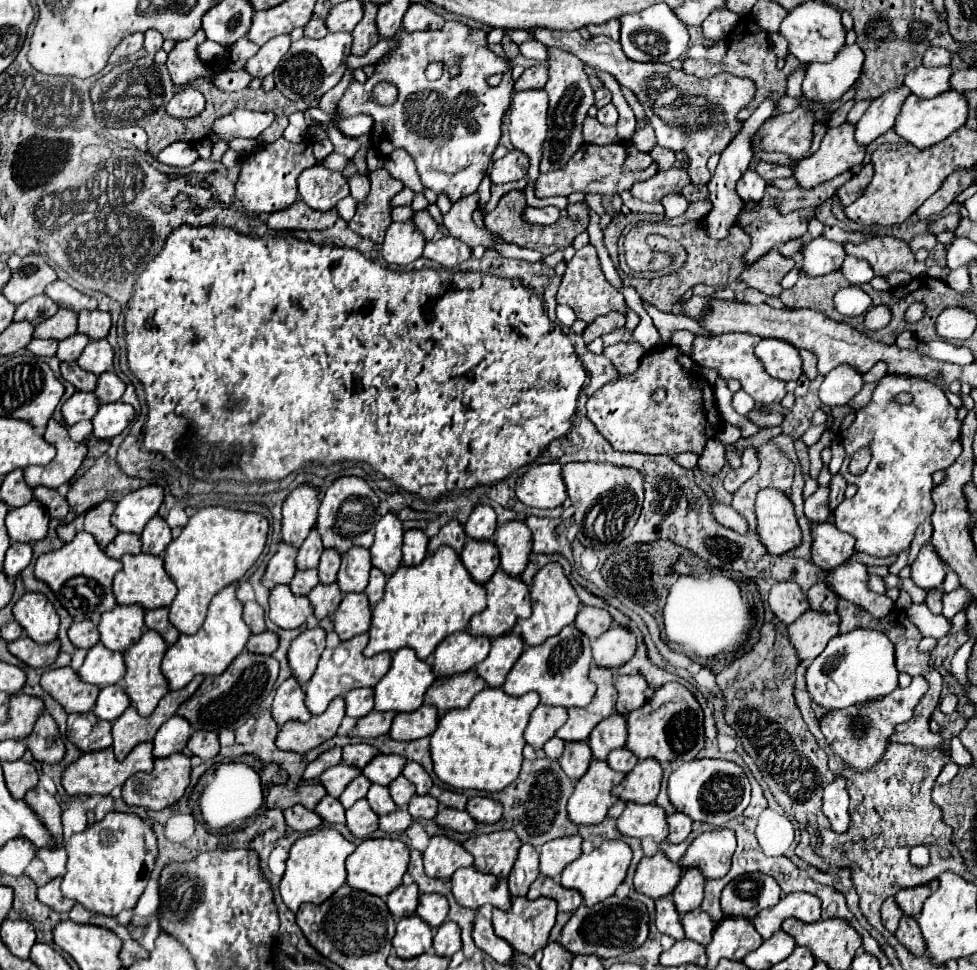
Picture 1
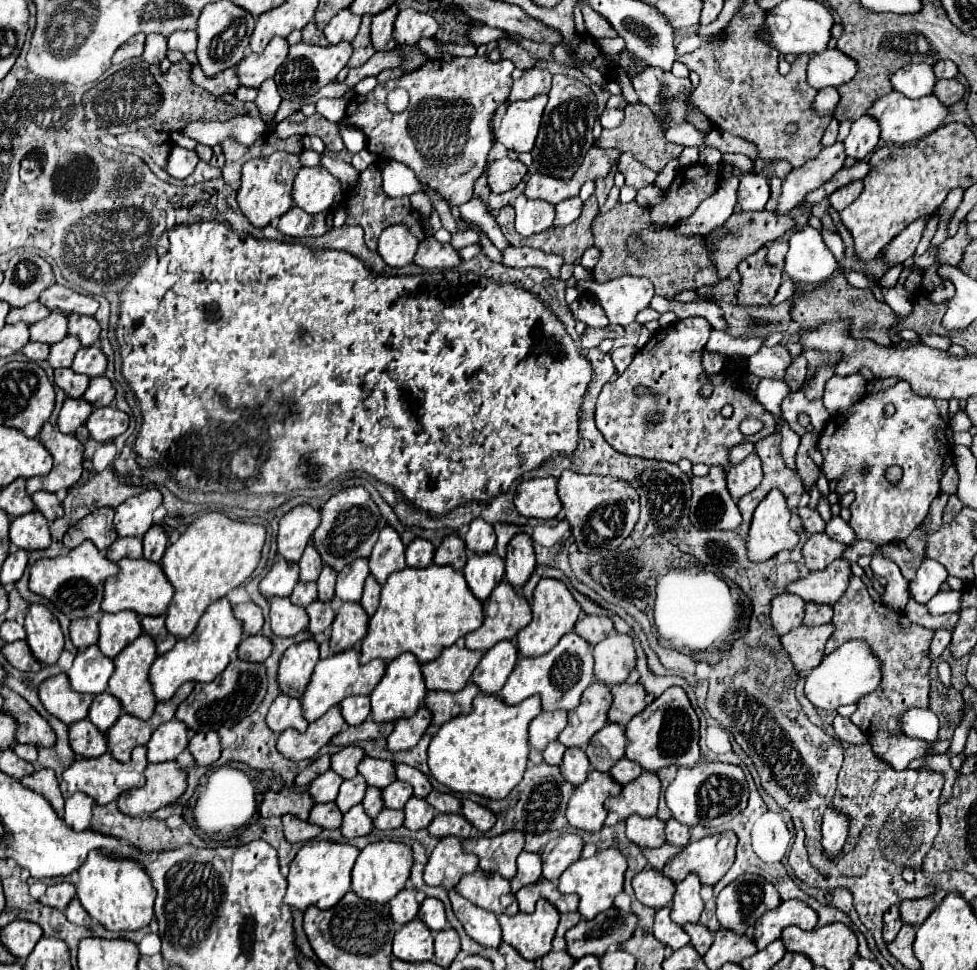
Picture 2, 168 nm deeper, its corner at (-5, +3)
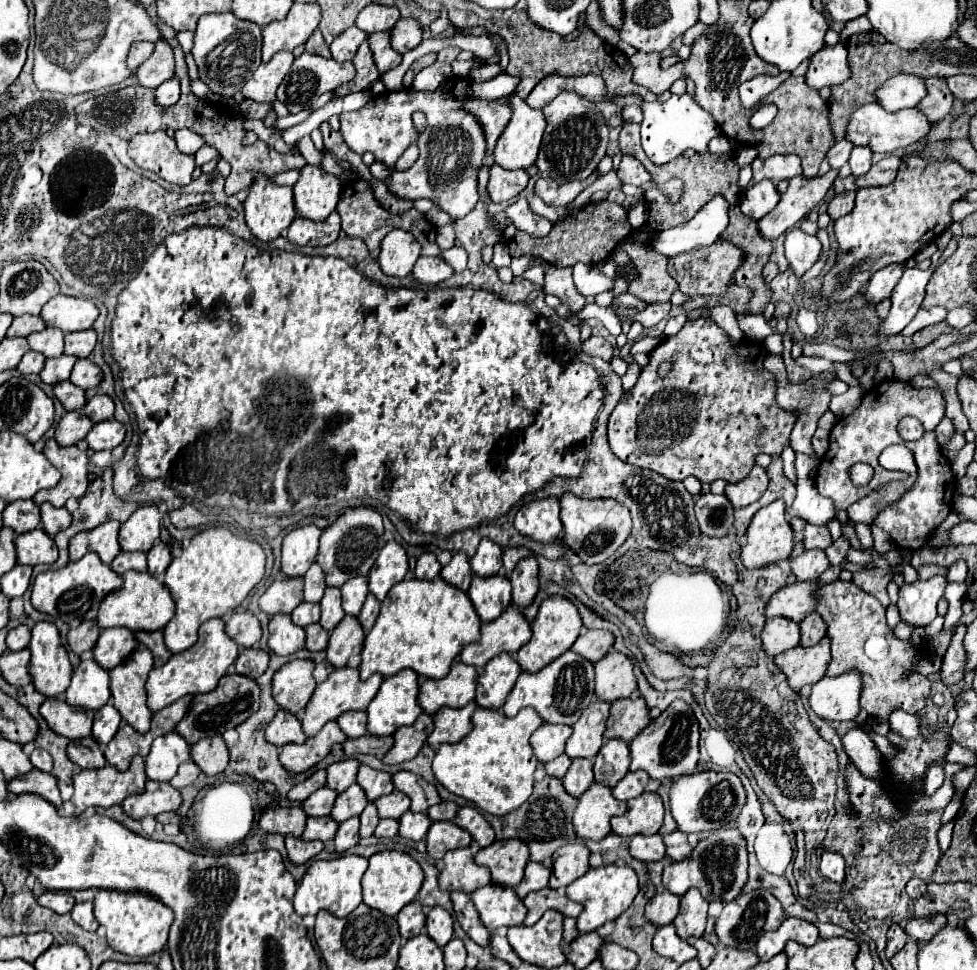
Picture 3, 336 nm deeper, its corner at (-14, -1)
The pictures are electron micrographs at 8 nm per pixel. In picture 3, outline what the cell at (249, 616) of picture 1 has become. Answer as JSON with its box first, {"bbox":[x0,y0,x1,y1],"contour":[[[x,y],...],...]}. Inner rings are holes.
{"bbox":[226,611,262,647],"contour":[[[238,611],[232,615],[232,619],[226,623],[226,633],[242,647],[252,647],[262,637],[262,625],[258,617],[250,611]]]}

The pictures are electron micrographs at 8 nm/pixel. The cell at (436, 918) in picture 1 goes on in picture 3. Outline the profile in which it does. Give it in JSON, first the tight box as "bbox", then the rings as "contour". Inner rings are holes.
{"bbox":[426,907,452,947],"contour":[[[432,907],[426,921],[426,933],[444,947],[452,939],[452,915],[442,907]]]}

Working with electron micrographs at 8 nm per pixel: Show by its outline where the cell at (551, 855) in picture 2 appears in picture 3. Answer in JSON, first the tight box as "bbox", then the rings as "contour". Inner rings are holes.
{"bbox":[550,843,590,889],"contour":[[[570,843],[558,849],[558,853],[554,853],[552,857],[554,865],[552,865],[550,887],[552,889],[568,887],[574,879],[584,875],[590,869],[588,857],[590,857],[590,851],[582,843]]]}

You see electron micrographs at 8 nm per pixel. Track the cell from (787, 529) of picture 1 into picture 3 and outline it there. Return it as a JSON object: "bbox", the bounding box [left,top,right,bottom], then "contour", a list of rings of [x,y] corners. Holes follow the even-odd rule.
{"bbox":[742,499,794,569],"contour":[[[776,499],[770,505],[762,507],[756,517],[752,519],[746,531],[746,545],[742,545],[742,563],[748,569],[764,567],[768,563],[776,563],[780,559],[788,559],[794,549],[794,531],[786,521],[786,505],[784,499]]]}

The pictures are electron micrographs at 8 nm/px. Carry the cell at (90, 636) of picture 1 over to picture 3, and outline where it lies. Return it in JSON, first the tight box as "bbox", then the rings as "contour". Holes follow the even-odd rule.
{"bbox":[68,621,100,655],"contour":[[[84,621],[76,629],[70,629],[70,633],[68,633],[68,647],[76,655],[80,655],[80,653],[84,653],[88,649],[94,649],[98,637],[100,637],[98,623],[96,621]]]}

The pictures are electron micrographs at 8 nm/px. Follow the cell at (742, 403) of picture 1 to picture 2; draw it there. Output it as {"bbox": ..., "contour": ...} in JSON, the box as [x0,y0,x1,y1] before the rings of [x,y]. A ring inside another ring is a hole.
{"bbox":[781,423,799,469],"contour":[[[783,423],[783,429],[781,429],[781,457],[783,457],[785,467],[789,467],[789,469],[795,469],[797,447],[799,447],[799,437],[789,429],[787,423]]]}

